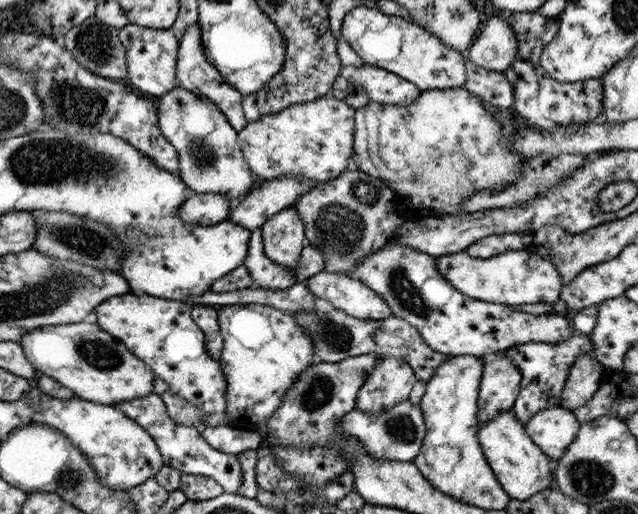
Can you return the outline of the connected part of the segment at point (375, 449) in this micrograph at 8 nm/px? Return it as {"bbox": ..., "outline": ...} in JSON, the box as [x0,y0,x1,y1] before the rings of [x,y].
{"bbox":[337,400,425,462],"outline":[[[403,400],[379,414],[369,414],[362,411],[349,411],[345,413],[339,423],[337,432],[341,436],[353,436],[359,440],[361,448],[369,452],[373,458],[383,458],[389,461],[412,462],[419,453],[419,447],[423,437],[425,437],[425,424],[423,424],[423,414],[419,404]]]}

